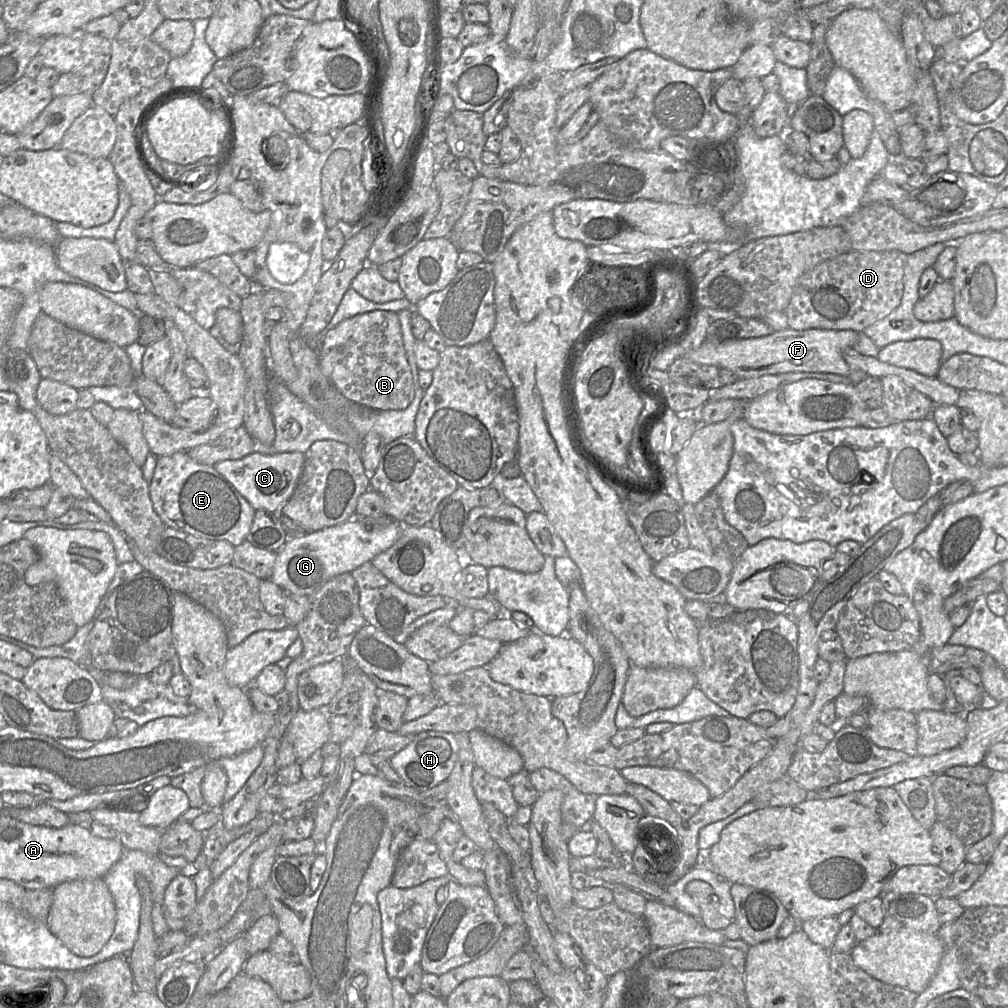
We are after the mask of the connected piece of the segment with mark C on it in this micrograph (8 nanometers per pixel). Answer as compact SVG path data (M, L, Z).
M253 452L242 459L224 460L213 467L223 475L255 510L280 511L293 495L301 477L305 454L285 452L262 454Z

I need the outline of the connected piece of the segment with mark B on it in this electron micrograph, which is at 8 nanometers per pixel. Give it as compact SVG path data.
M373 310L341 321L325 333L318 361L321 372L350 401L371 409L401 410L413 400L412 373L396 312Z

